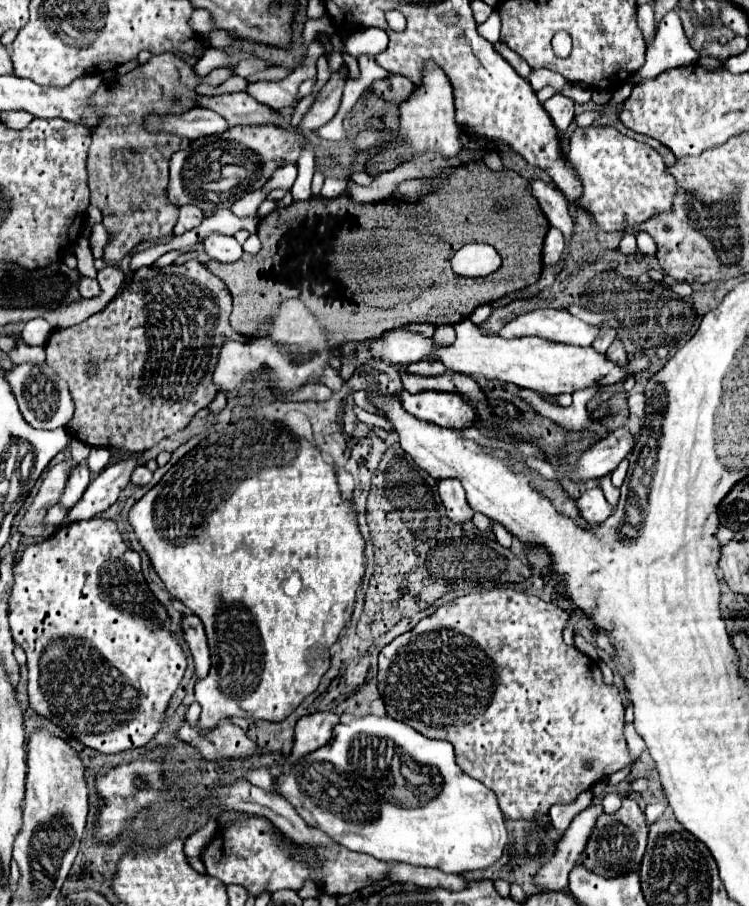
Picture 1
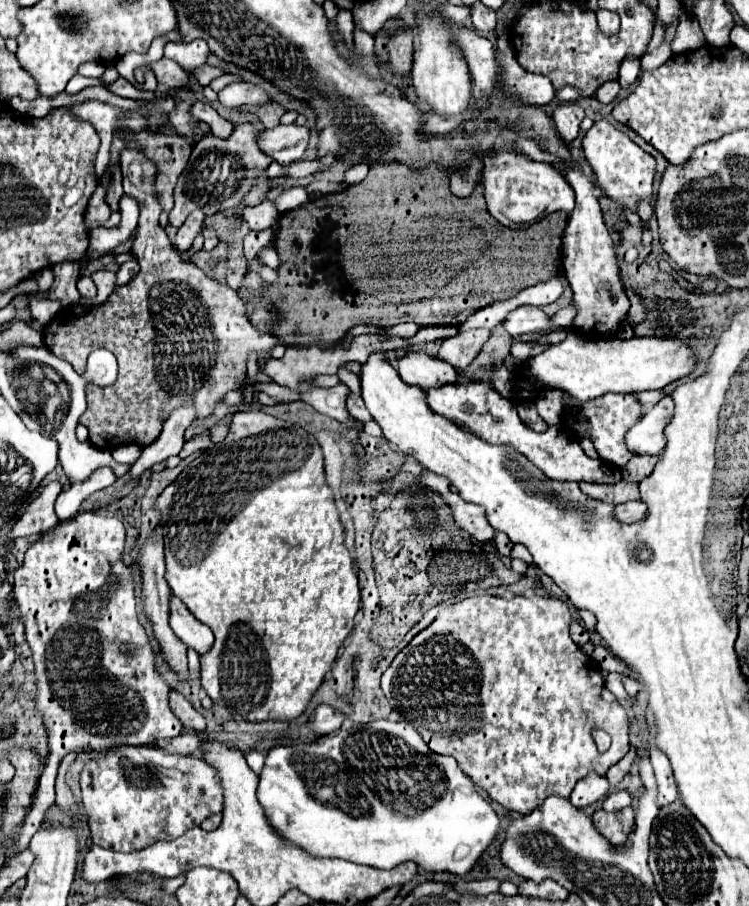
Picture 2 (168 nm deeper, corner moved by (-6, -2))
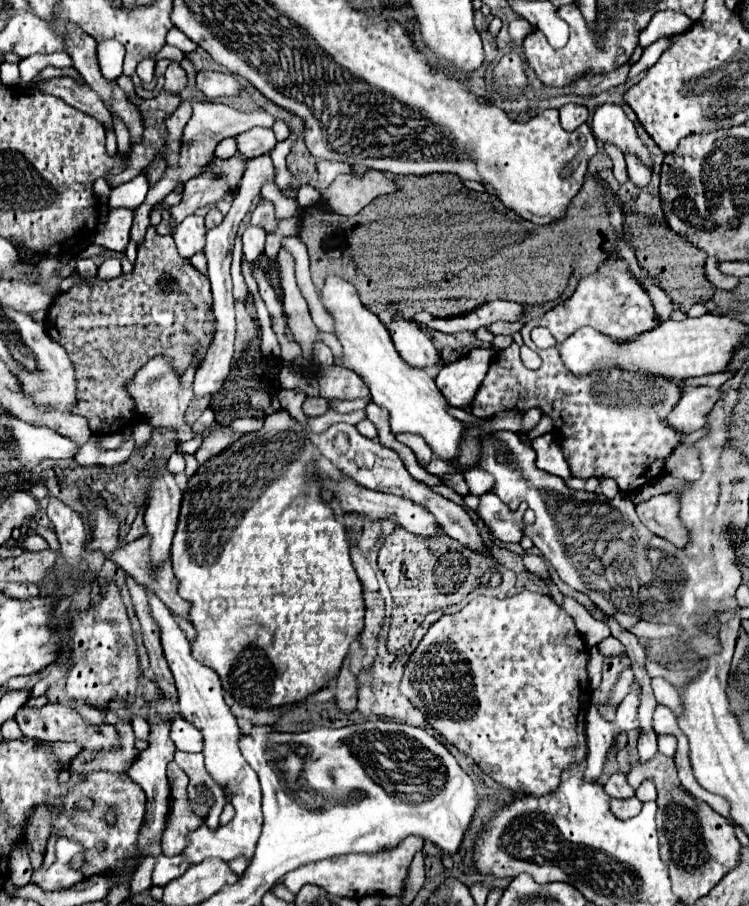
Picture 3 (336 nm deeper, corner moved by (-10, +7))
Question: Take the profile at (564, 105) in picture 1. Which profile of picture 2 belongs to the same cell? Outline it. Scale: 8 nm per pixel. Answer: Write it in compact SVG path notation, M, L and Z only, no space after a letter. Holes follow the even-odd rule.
M561 105L553 113L553 123L559 133L559 137L565 143L571 143L579 135L579 123L583 121L585 113L579 105Z

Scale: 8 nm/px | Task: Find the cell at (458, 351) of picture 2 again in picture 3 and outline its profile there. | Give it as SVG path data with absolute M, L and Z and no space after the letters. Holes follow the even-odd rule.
M495 322L495 324L489 324L489 326L487 326L487 330L493 332L495 336L497 336L497 334L515 334L515 332L519 332L521 328L523 328L521 322Z

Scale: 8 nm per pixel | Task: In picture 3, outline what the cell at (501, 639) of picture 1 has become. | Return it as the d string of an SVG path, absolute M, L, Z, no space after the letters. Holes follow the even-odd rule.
M519 592L519 594L499 600L495 596L479 594L463 610L459 610L455 614L445 614L435 624L431 624L431 628L427 630L427 634L423 636L423 640L419 642L419 646L413 650L413 654L409 656L409 660L405 664L403 678L399 682L399 690L405 698L411 700L411 704L415 708L419 708L425 714L425 720L431 730L439 732L459 752L473 758L473 762L487 776L491 776L495 782L499 782L503 788L509 788L513 792L531 794L531 796L547 796L547 794L555 792L557 786L561 784L561 774L565 770L577 766L579 762L587 760L587 754L589 754L587 738L585 738L585 716L587 716L587 708L591 706L587 662L589 662L589 648L583 642L579 630L575 628L573 616L569 616L563 608L559 608L549 596L539 594L539 592Z

